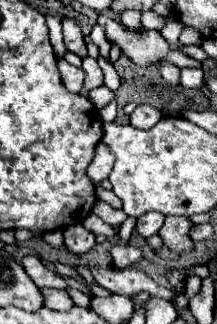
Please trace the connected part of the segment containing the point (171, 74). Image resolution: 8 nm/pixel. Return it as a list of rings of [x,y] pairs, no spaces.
[[[160,62],[158,70],[162,74],[162,78],[170,84],[170,86],[180,86],[180,70],[168,62]]]

